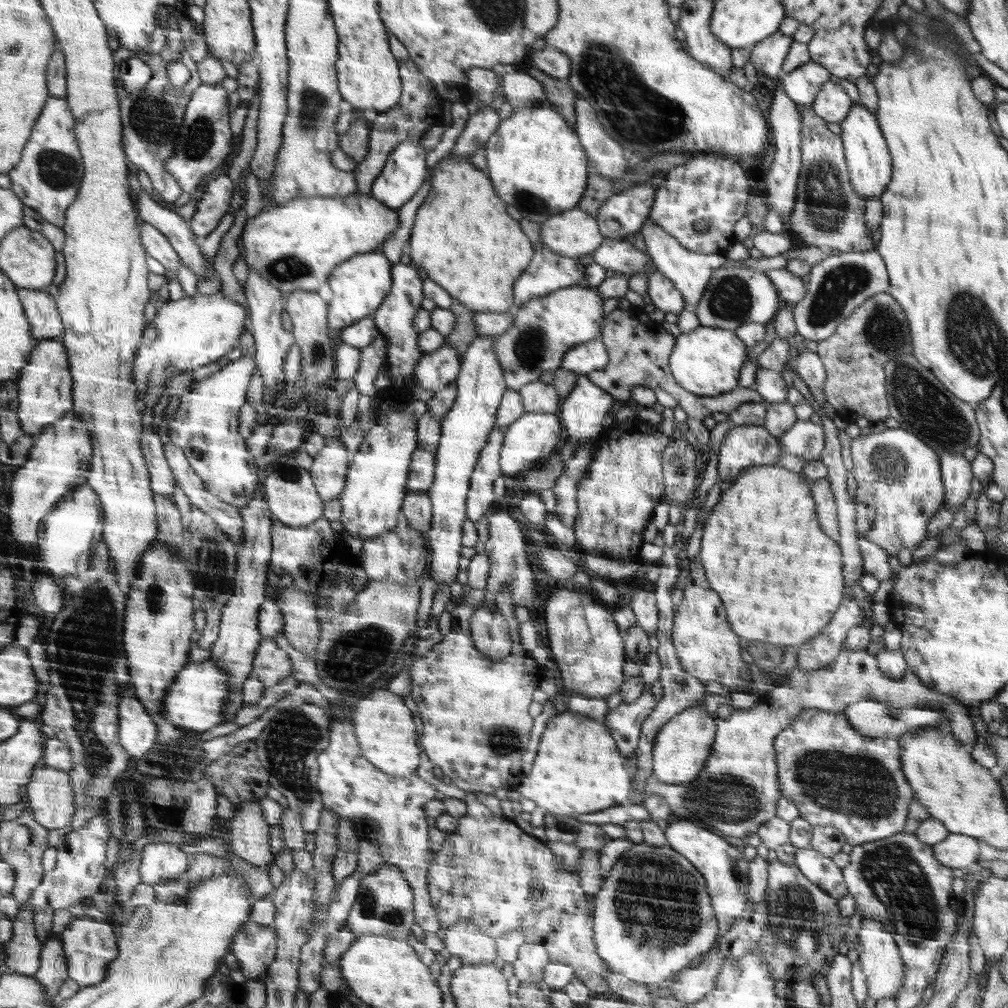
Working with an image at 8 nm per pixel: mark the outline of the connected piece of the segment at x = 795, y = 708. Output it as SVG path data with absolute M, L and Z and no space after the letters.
M873 648L856 651L844 649L826 668L793 668L782 675L780 684L774 690L760 697L758 704L748 710L736 710L725 719L719 718L716 711L722 704L729 705L731 698L706 692L705 712L712 718L716 716L715 725L720 728L715 736L716 748L712 748L712 756L708 755L708 764L704 765L696 779L687 783L668 784L652 774L646 777L646 783L642 785L642 795L638 795L638 798L630 795L626 803L643 804L648 796L654 794L670 804L671 813L676 818L704 824L703 827L712 829L712 832L717 828L726 837L743 840L743 837L754 834L778 814L778 802L783 796L777 775L776 736L804 711L819 709L844 712L853 703L862 700L874 700L898 709L924 707L940 711L949 716L949 725L956 740L968 748L972 748L978 740L974 722L968 715L968 706L936 690L929 690L920 677L908 668L902 679L888 677L878 668Z

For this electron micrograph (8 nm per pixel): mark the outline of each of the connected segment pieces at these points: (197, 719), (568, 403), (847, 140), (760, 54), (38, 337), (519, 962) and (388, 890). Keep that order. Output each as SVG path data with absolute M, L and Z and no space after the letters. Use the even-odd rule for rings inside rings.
M212 660L202 663L190 662L168 689L163 705L163 717L186 730L196 733L208 732L226 722L225 704L230 691L230 676Z
M579 375L579 380L576 383L571 394L565 396L559 406L560 420L564 422L564 428L568 431L568 444L580 444L582 447L592 440L598 440L604 432L608 429L608 412L611 412L612 408L616 408L615 396L611 393L606 392L603 388L600 388L594 381L592 376ZM602 433L602 434L601 434Z
M853 104L852 112L840 124L843 140L843 153L846 154L848 172L851 176L852 188L856 194L867 202L870 198L881 198L886 186L892 180L892 164L890 152L886 148L884 136L880 136L877 117L870 110L863 108L862 104Z
M776 31L763 42L751 49L748 61L756 68L759 74L765 78L780 77L781 66L790 50L790 40L788 35Z
M19 288L20 298L32 323L36 343L62 337L66 331L57 298L48 291Z
M534 942L522 944L513 962L514 976L521 982L539 983L543 980L546 964L550 962L545 947Z
M380 864L380 868L374 870L374 874L363 875L358 894L348 913L346 928L352 930L356 937L369 934L389 935L396 940L407 941L408 936L413 934L414 923L412 888L404 880L404 874L398 870L398 866Z

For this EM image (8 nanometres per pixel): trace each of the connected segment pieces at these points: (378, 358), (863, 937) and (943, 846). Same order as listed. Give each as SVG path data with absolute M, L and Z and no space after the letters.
M379 334L372 344L360 349L360 363L356 374L353 376L356 389L360 394L368 394L368 396L375 396L377 390L375 389L374 380L378 370L381 368L383 360L386 358L390 341L386 335Z
M866 918L862 919L861 928L856 933L855 949L859 954L857 961L866 976L868 996L874 1000L894 999L900 988L903 988L904 976L907 974L907 968L904 967L904 960L900 956L899 945L896 944L894 933L888 932L886 926L880 921Z
M948 833L948 837L939 844L934 844L936 860L948 868L966 869L980 859L980 846L972 836L964 834Z

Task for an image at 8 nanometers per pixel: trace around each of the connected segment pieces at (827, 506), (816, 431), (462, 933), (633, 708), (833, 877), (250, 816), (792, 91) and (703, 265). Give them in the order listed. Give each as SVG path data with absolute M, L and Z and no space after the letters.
M826 478L816 479L810 482L810 490L816 503L818 522L820 522L822 530L838 543L838 539L840 539L838 508L834 502L834 494L830 490L830 482Z
M810 419L797 420L778 440L788 454L814 461L826 447L826 432Z
M460 920L445 929L444 948L451 956L458 956L463 964L490 964L496 960L496 945L492 937L468 920Z
M650 690L631 704L620 704L605 716L604 724L616 739L620 752L627 758L638 750L638 738L641 736L643 723L652 715L658 703Z
M809 847L796 849L794 860L800 872L832 898L841 899L847 894L843 869L831 857L824 856L820 851Z
M240 802L232 822L233 851L246 862L260 866L262 870L270 868L274 858L271 850L269 824L259 802Z
M810 61L800 68L780 77L781 88L786 95L797 105L811 106L824 84L830 80L830 72L824 65Z
M650 218L646 220L642 234L647 246L647 252L652 258L652 263L656 266L656 270L666 276L666 278L672 280L676 290L682 292L686 308L694 310L698 306L698 302L702 300L702 294L706 286L708 286L712 273L723 266L726 257L689 251L673 236L655 226Z

